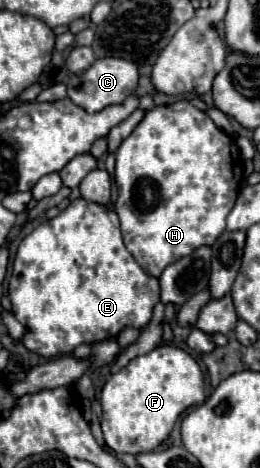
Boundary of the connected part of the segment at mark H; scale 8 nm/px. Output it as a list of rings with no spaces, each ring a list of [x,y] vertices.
[[[185,99],[153,107],[117,149],[117,207],[123,211],[119,217],[127,251],[147,275],[159,277],[167,265],[191,255],[191,251],[211,247],[225,231],[227,215],[235,205],[243,179],[243,159],[239,155],[239,147],[231,135],[219,131],[219,127],[203,111]]]

